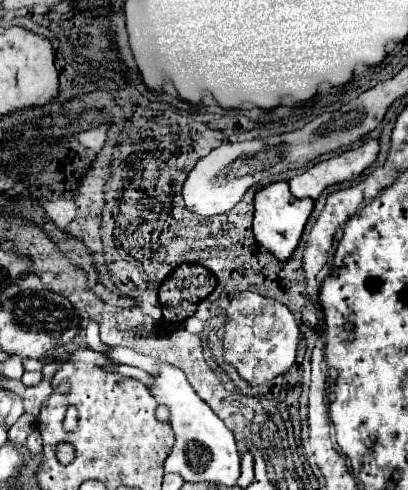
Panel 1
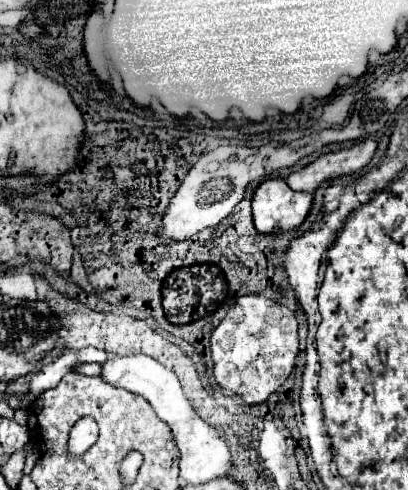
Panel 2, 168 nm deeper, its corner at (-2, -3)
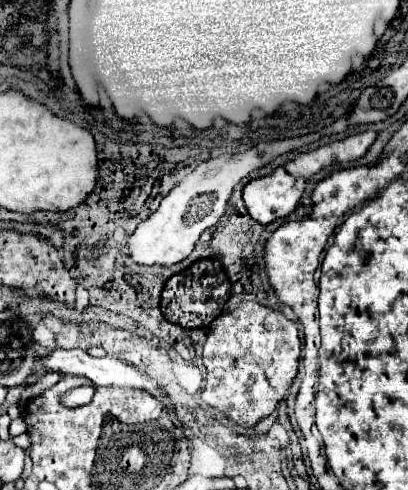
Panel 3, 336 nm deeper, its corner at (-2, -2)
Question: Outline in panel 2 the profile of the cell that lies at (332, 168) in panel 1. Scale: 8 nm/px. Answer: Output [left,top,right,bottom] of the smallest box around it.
[287,140,377,194]

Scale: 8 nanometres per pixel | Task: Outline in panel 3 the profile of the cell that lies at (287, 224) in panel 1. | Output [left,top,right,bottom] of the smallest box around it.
[243,167,305,225]

